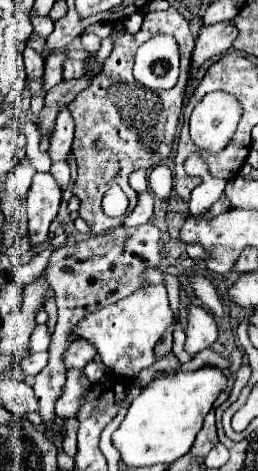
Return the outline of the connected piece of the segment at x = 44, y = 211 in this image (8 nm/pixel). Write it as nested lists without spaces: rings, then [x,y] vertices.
[[[36,172],[28,190],[28,234],[36,254],[44,248],[44,242],[48,242],[50,238],[48,228],[58,214],[60,200],[62,192],[52,174]]]

